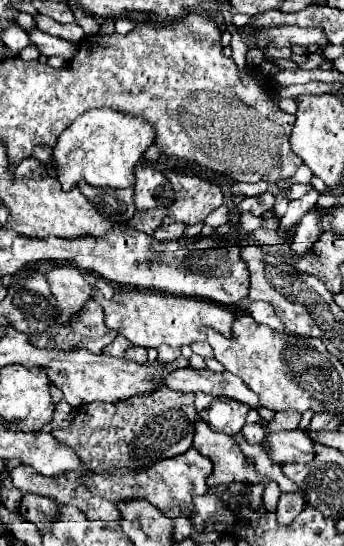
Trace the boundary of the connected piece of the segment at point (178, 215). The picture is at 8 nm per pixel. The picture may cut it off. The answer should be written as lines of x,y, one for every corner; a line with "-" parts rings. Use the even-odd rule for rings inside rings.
172,169
162,173
170,179
174,189
174,201
170,205
170,213
164,217
164,225
204,223
208,213
224,203
224,193
218,183
210,183
198,175
178,173

